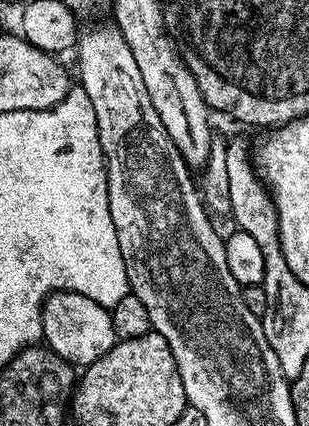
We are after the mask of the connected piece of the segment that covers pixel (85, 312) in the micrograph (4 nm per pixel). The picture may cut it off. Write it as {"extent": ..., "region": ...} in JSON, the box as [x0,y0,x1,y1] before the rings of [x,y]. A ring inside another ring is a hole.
{"extent":[40,292,117,366],"region":[[[77,292],[52,293],[44,301],[40,317],[44,327],[43,343],[67,364],[73,366],[93,364],[116,345],[117,338],[114,334],[111,311]]]}

